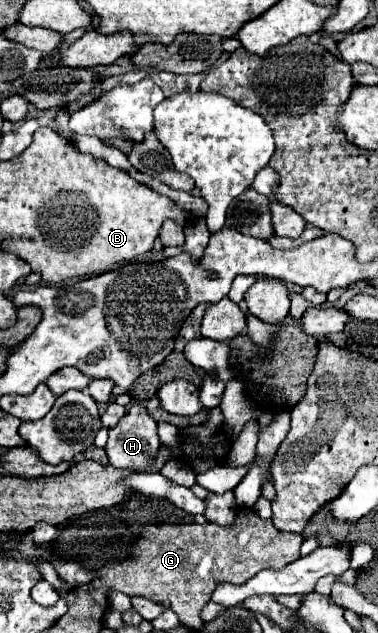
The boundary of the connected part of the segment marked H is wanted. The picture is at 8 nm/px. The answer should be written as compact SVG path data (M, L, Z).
M134 402L126 416L110 428L110 438L106 444L108 460L114 468L142 470L152 466L158 450L160 440L156 422L142 404Z

